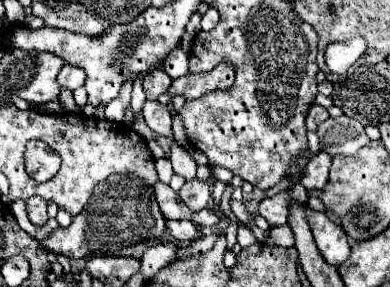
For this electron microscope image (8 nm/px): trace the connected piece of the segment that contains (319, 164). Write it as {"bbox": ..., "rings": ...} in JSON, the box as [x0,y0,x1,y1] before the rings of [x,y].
{"bbox":[301,152,331,190],"rings":[[[317,152],[313,156],[313,160],[307,164],[307,168],[305,168],[303,176],[301,176],[301,184],[307,190],[323,188],[327,184],[329,168],[331,168],[331,156],[327,152]]]}

